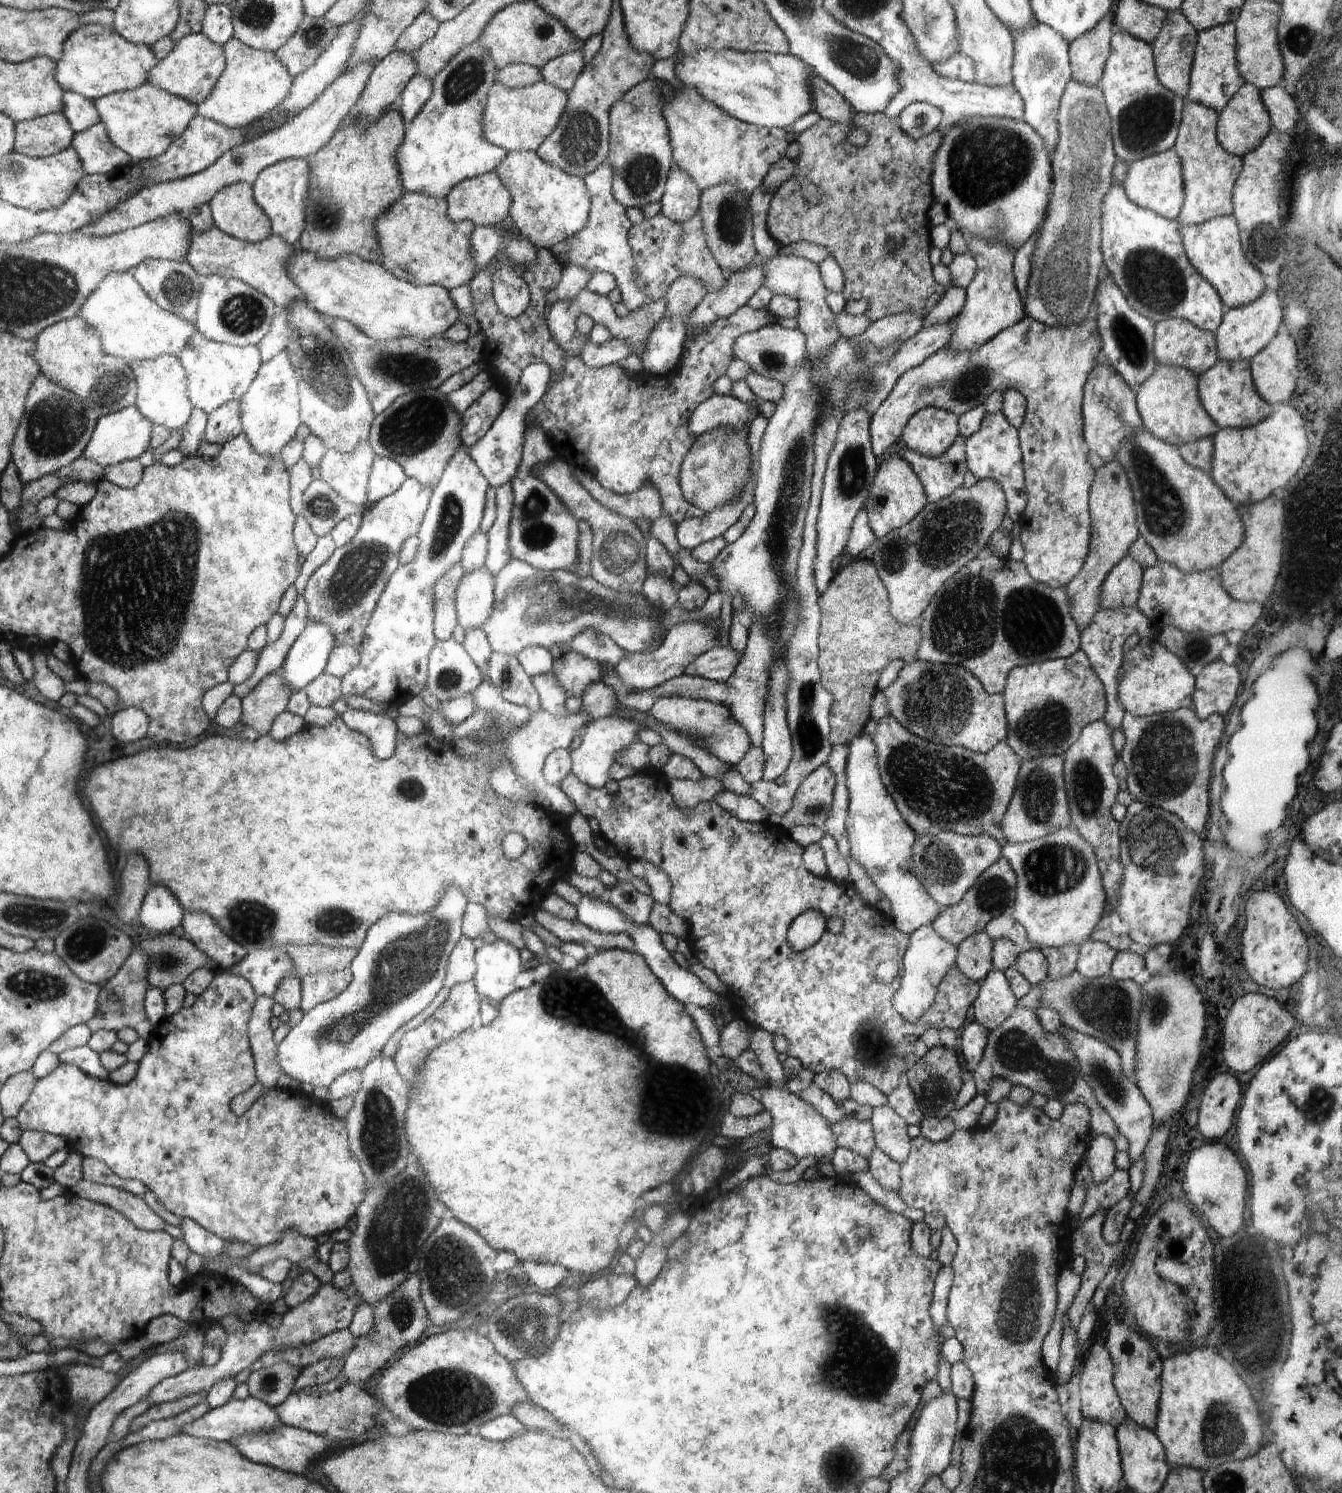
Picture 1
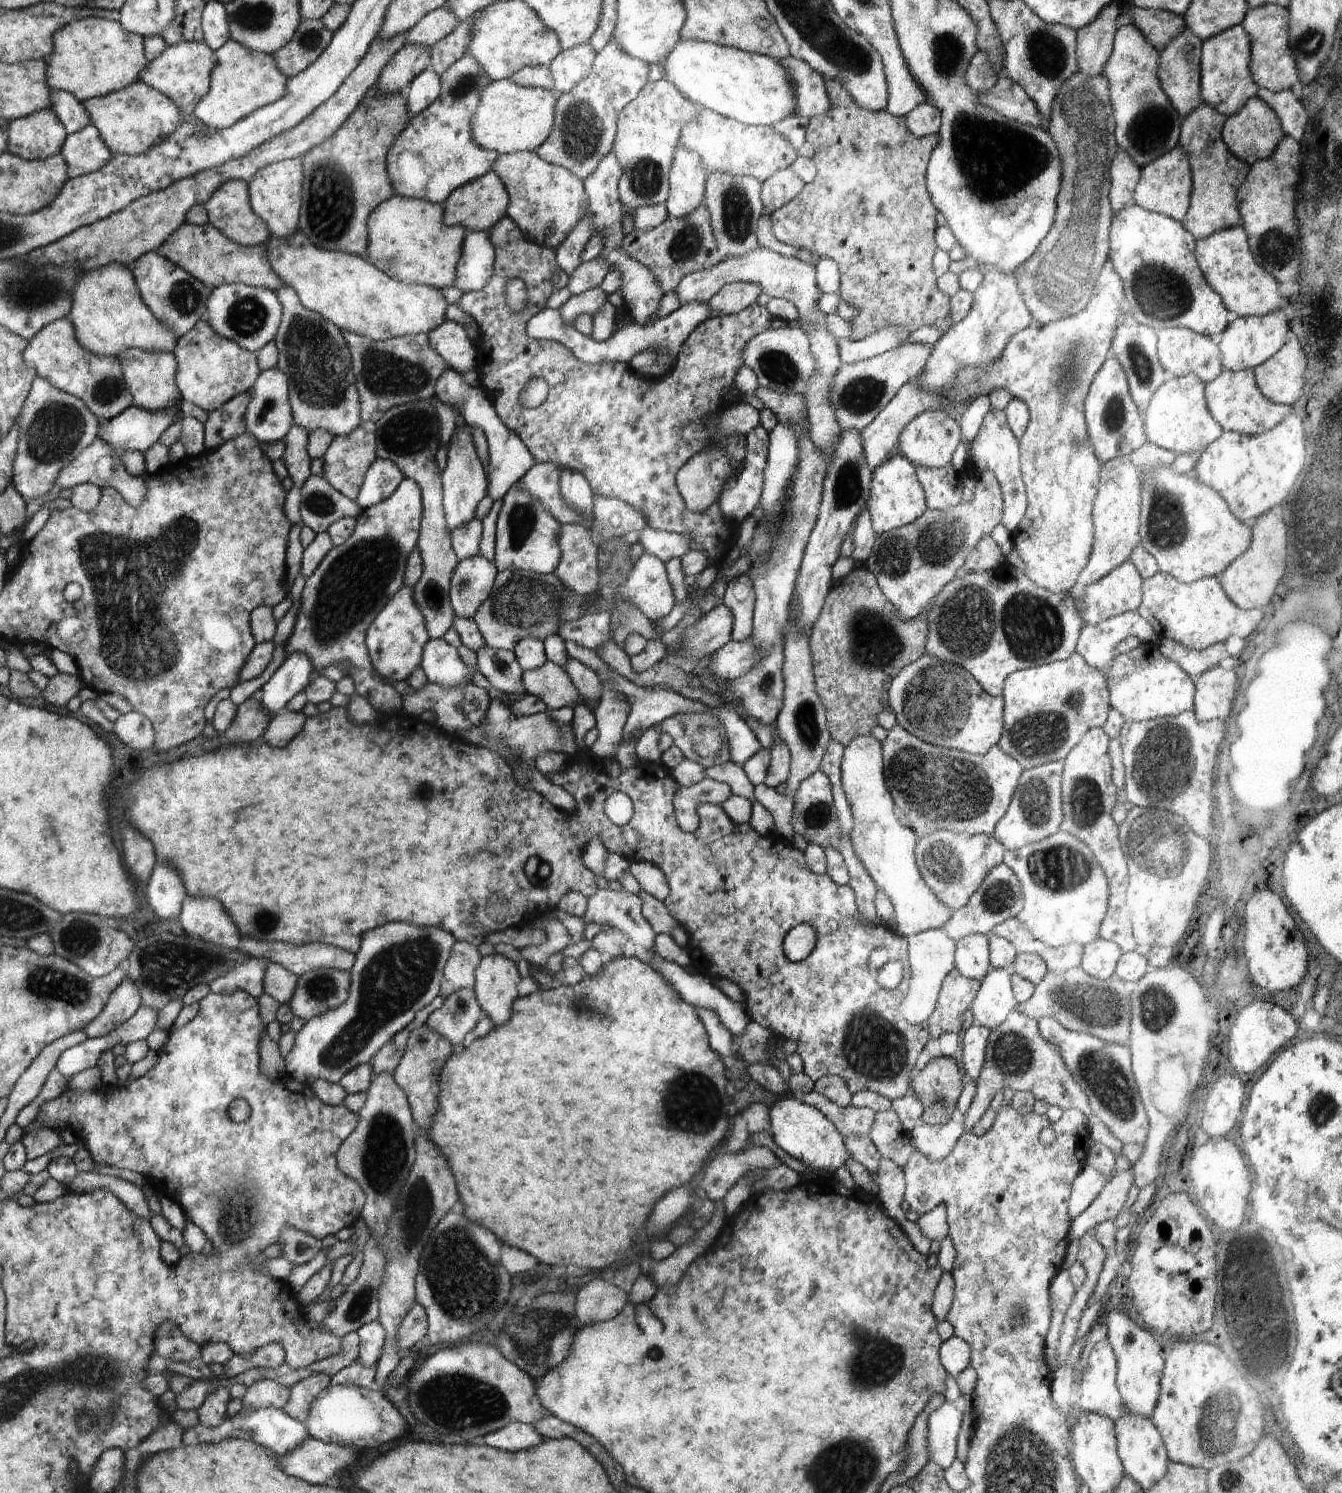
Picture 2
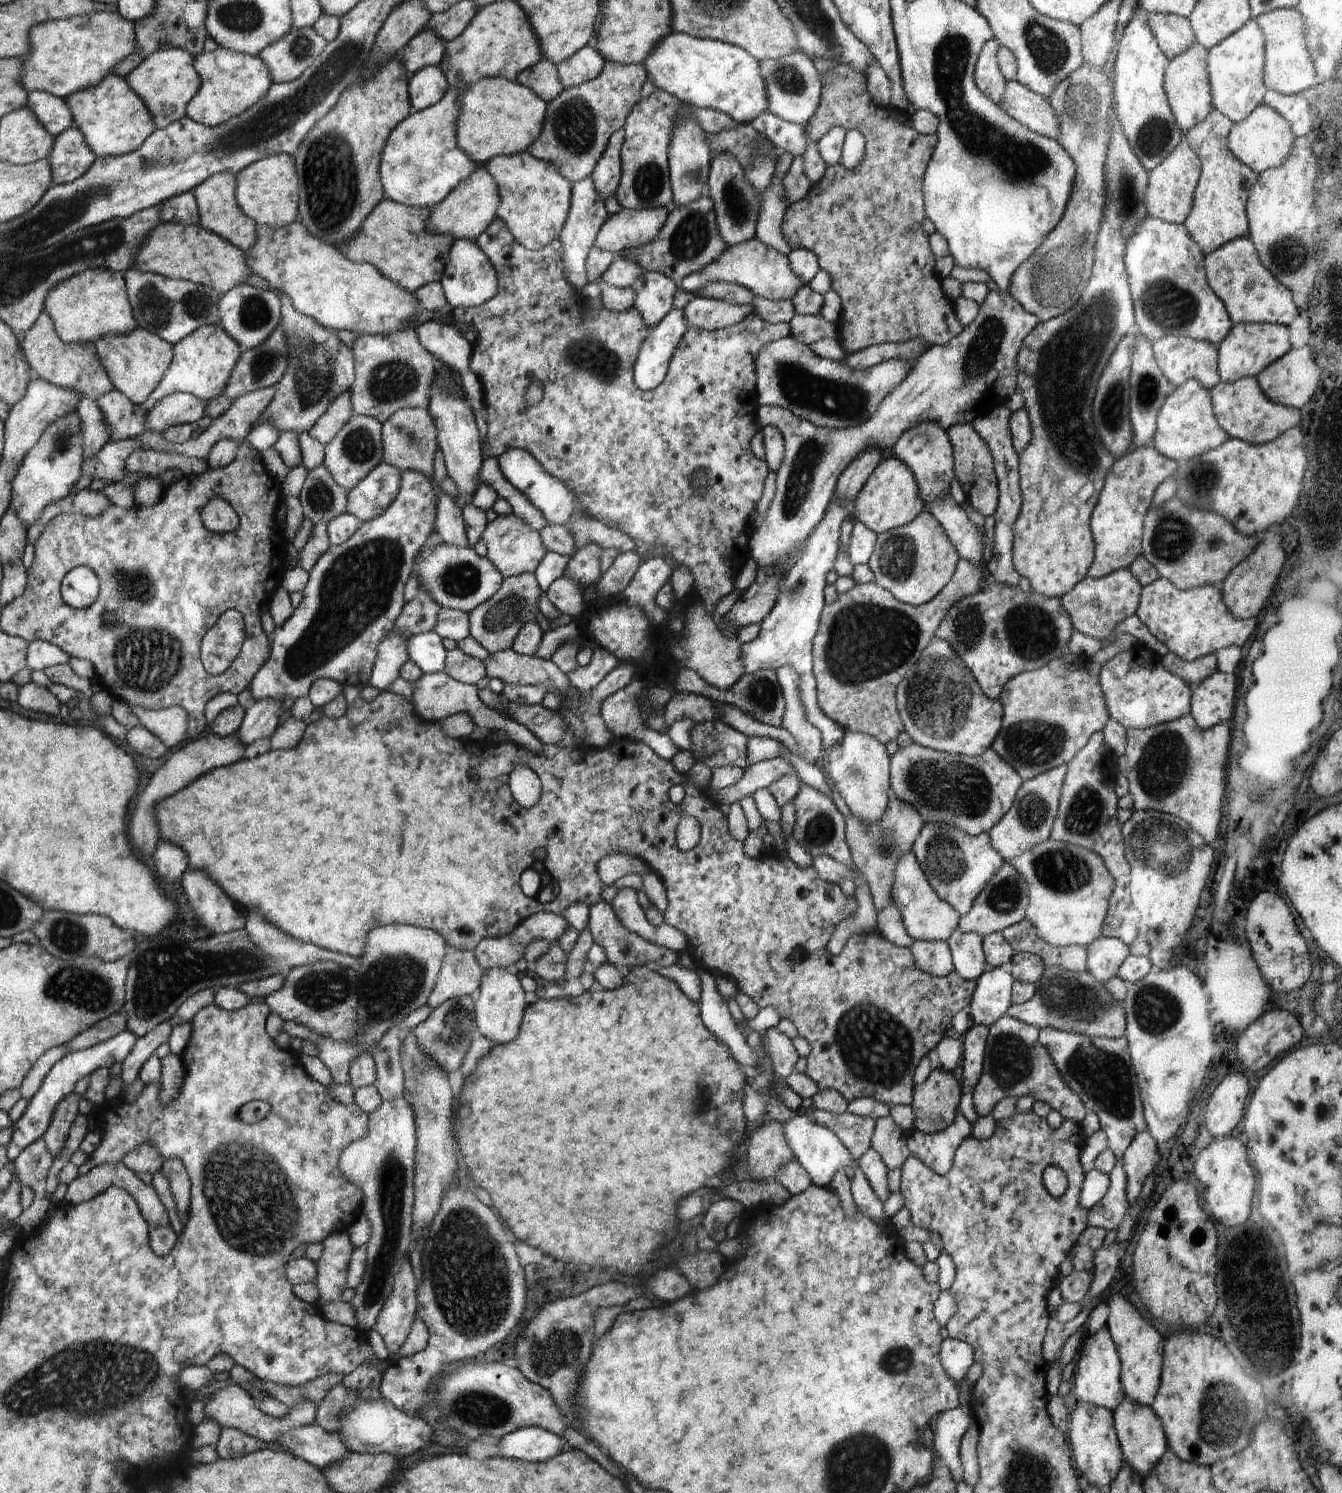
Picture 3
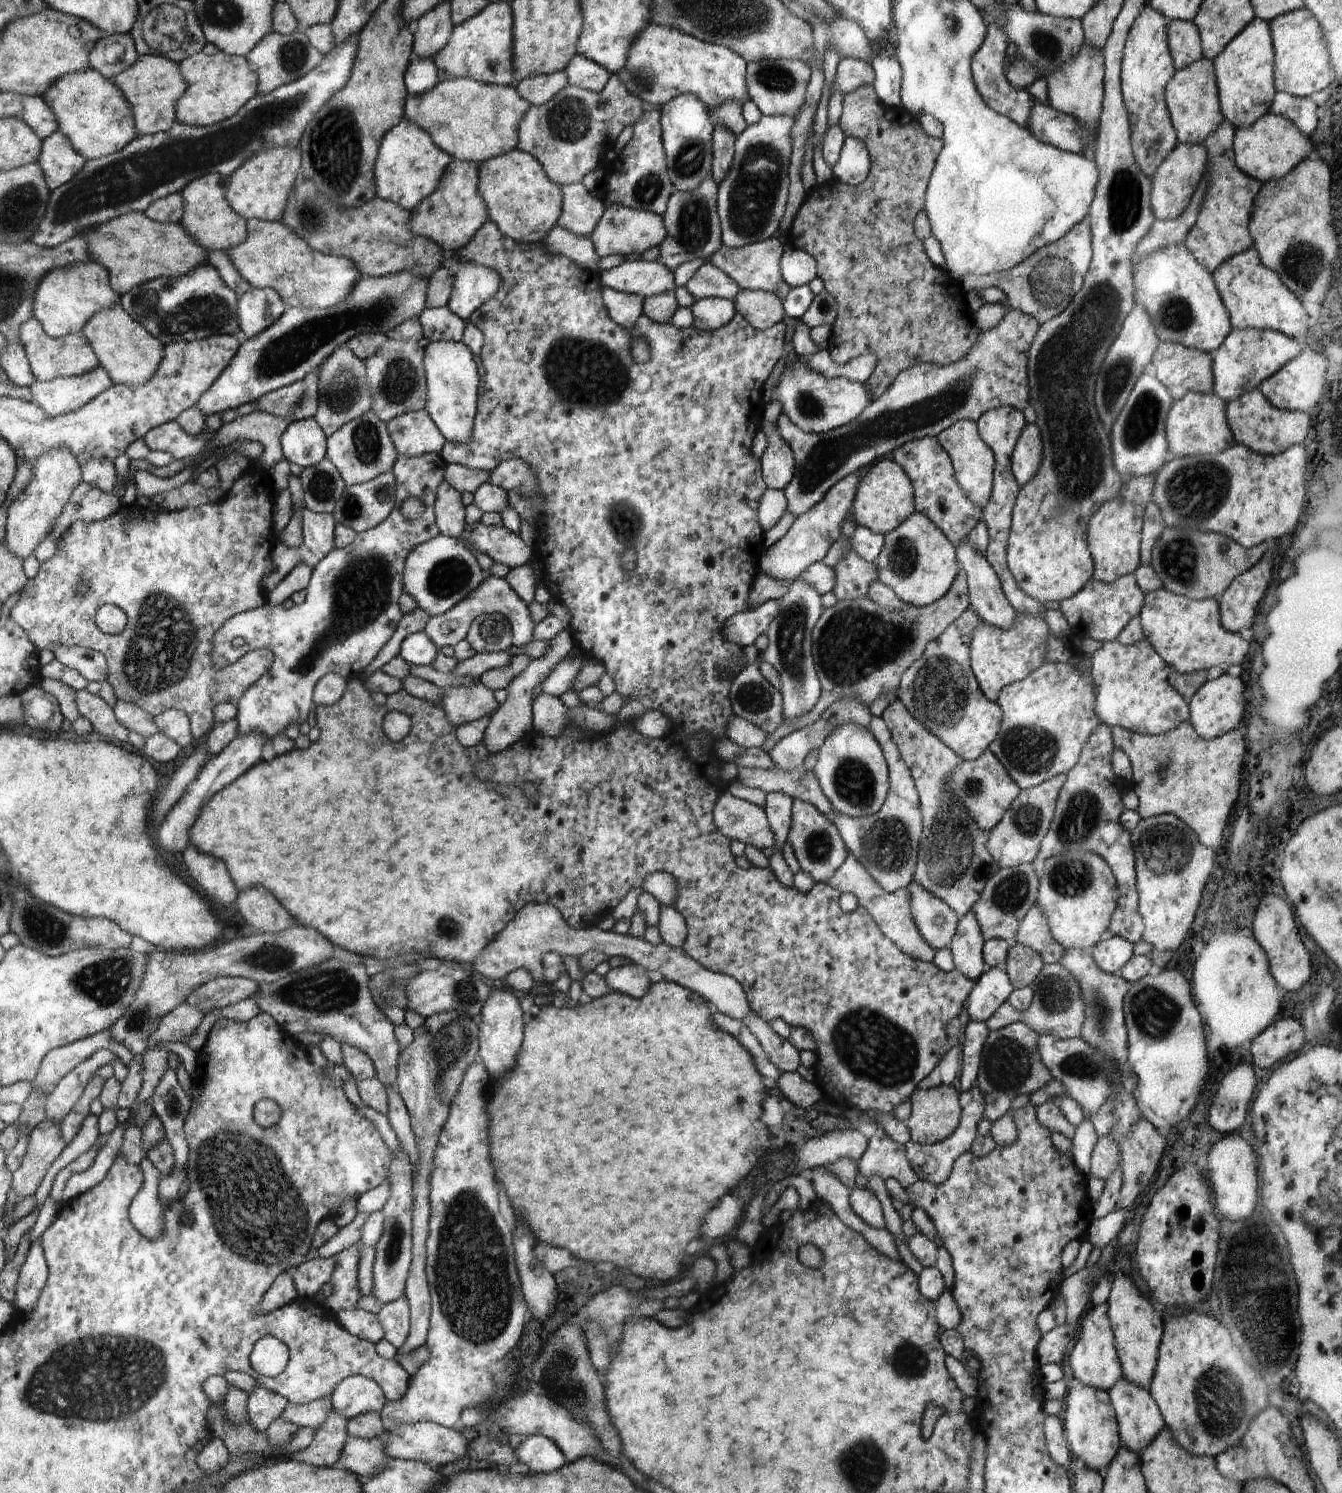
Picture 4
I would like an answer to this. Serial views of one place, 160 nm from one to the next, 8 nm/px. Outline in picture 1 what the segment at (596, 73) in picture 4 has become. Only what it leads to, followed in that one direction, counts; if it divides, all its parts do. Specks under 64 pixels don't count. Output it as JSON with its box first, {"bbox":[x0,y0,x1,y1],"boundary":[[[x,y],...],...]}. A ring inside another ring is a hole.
{"bbox":[541,47,585,92],"boundary":[[[578,47],[574,50],[564,51],[562,55],[552,59],[542,68],[541,72],[544,81],[568,92],[575,86],[585,66],[582,47]]]}

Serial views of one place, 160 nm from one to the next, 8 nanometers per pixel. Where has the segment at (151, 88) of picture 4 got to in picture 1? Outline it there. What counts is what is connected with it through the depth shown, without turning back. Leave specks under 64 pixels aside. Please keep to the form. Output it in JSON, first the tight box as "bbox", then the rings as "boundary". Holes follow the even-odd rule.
{"bbox":[149,33,225,105],"boundary":[[[190,33],[183,36],[151,71],[149,83],[173,95],[184,97],[199,105],[215,88],[225,67],[224,49],[204,33]]]}

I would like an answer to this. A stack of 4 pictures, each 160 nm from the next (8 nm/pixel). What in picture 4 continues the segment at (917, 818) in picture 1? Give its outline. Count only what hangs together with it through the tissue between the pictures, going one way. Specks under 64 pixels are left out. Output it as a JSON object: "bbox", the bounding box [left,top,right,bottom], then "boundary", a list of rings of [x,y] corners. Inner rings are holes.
{"bbox":[945,748,1021,832],"boundary":[[[989,748],[974,760],[962,761],[945,781],[945,787],[954,790],[976,824],[989,832],[1002,820],[1021,791]]]}

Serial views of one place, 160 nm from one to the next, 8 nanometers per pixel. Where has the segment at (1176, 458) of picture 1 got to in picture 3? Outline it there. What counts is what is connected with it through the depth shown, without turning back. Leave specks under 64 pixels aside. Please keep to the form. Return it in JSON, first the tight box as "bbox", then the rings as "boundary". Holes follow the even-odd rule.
{"bbox":[1141,496,1262,590],"boundary":[[[1177,496],[1161,507],[1150,507],[1144,517],[1144,532],[1141,540],[1142,555],[1158,571],[1160,577],[1169,580],[1178,590],[1188,590],[1208,585],[1220,586],[1230,571],[1255,550],[1262,540],[1262,534],[1244,536],[1238,534],[1232,524],[1228,524],[1216,512],[1206,512],[1185,505]]]}

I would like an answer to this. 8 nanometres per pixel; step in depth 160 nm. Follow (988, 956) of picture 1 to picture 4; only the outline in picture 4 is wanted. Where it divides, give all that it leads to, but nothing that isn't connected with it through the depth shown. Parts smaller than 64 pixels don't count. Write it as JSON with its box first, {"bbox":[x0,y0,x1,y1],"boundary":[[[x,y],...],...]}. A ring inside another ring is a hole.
{"bbox":[949,910,986,981],"boundary":[[[968,910],[957,922],[957,929],[949,949],[953,956],[955,969],[970,980],[977,981],[986,970],[983,959],[985,941],[974,911]]]}

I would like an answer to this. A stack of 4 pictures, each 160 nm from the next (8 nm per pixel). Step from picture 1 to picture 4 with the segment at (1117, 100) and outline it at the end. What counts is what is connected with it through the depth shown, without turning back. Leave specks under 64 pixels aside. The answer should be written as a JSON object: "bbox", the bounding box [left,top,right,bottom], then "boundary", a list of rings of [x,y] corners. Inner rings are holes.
{"bbox":[1121,6,1179,180],"boundary":[[[1146,6],[1136,17],[1130,27],[1123,50],[1121,62],[1121,93],[1129,116],[1131,126],[1130,144],[1138,168],[1152,180],[1156,169],[1167,159],[1173,148],[1179,143],[1177,134],[1171,123],[1171,116],[1165,101],[1165,88],[1168,81],[1175,75],[1176,68],[1167,43],[1168,18],[1155,8]]]}

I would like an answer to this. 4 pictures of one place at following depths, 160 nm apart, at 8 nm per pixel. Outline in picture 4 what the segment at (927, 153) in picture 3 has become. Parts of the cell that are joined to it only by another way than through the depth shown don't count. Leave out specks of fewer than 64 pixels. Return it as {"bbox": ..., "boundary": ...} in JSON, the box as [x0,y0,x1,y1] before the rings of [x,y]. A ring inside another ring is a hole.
{"bbox":[788,85,979,401],"boundary":[[[862,85],[857,91],[845,94],[843,100],[843,110],[839,119],[840,128],[847,137],[862,139],[867,146],[870,157],[870,168],[868,176],[864,182],[857,185],[848,185],[839,182],[834,188],[827,184],[814,186],[807,192],[803,205],[798,209],[790,228],[788,228],[788,238],[796,248],[804,250],[813,256],[817,262],[817,276],[822,279],[825,291],[835,298],[837,305],[837,317],[831,327],[831,335],[826,346],[826,350],[837,364],[845,365],[849,360],[855,359],[866,353],[873,354],[876,359],[874,372],[864,383],[869,390],[871,400],[875,401],[888,390],[894,379],[907,368],[920,363],[932,363],[939,367],[949,366],[963,359],[975,346],[979,332],[973,323],[973,314],[969,300],[960,293],[960,285],[956,280],[952,280],[949,272],[945,268],[937,267],[927,255],[923,241],[914,234],[914,219],[918,212],[925,207],[925,194],[929,183],[930,175],[935,167],[935,160],[939,155],[943,140],[931,137],[925,133],[921,127],[919,117],[910,113],[902,104],[898,106],[886,105],[880,102],[873,85]]]}

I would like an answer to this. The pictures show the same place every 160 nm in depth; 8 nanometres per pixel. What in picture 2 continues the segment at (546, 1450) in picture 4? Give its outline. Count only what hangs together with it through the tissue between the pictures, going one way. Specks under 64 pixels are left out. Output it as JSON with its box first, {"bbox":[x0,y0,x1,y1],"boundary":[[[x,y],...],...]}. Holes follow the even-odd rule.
{"bbox":[472,1423,542,1452],"boundary":[[[508,1423],[500,1432],[494,1432],[492,1436],[482,1436],[478,1440],[472,1440],[474,1444],[486,1444],[494,1448],[502,1448],[508,1452],[520,1452],[520,1450],[532,1450],[542,1444],[542,1435],[536,1432],[534,1425],[526,1423]]]}

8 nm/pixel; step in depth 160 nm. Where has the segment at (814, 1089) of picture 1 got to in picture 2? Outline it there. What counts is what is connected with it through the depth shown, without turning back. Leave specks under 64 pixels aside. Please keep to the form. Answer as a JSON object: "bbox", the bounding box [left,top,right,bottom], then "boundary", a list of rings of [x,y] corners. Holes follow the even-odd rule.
{"bbox":[799,1090,875,1137],"boundary":[[[813,1090],[800,1095],[799,1099],[817,1108],[834,1124],[843,1137],[861,1137],[869,1134],[875,1121],[875,1112],[868,1107],[853,1107],[851,1104],[846,1108],[839,1107]]]}

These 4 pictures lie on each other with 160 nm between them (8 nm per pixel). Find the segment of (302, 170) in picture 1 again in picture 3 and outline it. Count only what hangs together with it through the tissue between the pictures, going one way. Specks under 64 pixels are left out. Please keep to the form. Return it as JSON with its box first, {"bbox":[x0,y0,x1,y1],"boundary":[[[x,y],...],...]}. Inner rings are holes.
{"bbox":[235,153,299,228],"boundary":[[[276,153],[252,163],[238,174],[235,197],[242,211],[259,225],[280,228],[294,223],[299,218],[299,175],[295,156]]]}

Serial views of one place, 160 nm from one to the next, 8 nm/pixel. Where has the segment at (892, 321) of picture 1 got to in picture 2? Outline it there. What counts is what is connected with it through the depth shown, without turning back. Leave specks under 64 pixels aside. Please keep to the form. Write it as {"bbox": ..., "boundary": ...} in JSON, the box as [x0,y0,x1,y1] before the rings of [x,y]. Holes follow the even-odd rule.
{"bbox":[838,326,909,364],"boundary":[[[889,326],[877,330],[859,341],[850,338],[838,339],[840,360],[842,364],[852,364],[884,354],[887,350],[904,343],[909,334],[903,328]]]}

